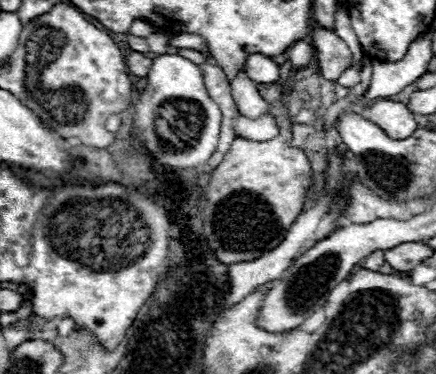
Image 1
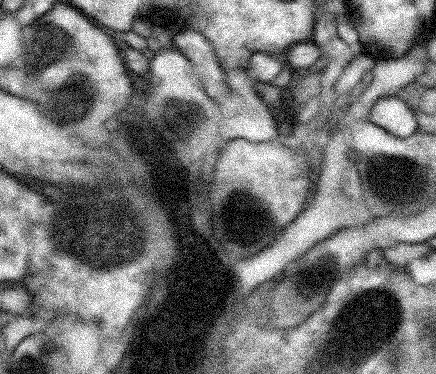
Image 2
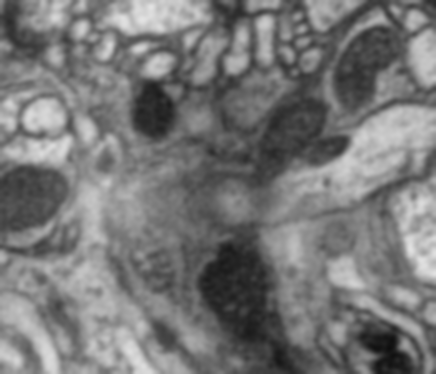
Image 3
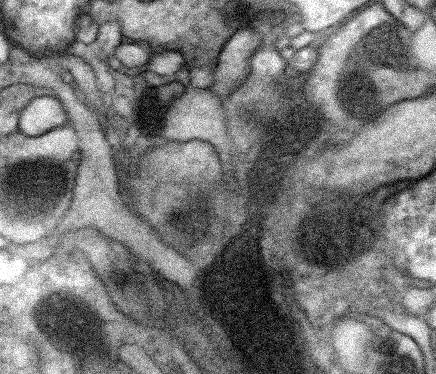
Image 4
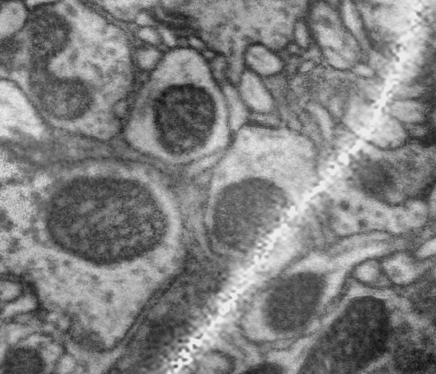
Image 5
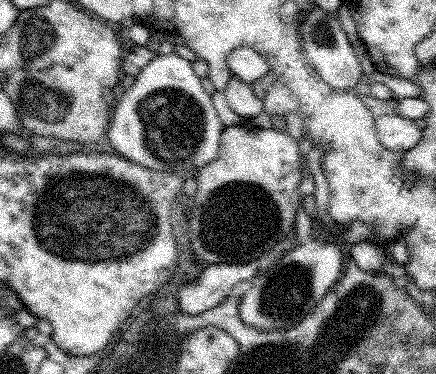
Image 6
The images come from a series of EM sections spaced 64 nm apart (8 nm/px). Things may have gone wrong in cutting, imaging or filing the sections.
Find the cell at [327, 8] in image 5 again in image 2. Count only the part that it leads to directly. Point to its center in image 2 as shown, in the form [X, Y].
[337, 55]

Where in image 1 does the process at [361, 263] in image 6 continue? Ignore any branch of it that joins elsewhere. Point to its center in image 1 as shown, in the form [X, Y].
[376, 259]

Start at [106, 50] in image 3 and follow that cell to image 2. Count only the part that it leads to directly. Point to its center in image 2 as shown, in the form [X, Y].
[325, 26]

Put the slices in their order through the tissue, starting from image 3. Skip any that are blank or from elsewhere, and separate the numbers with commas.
3, 4, 2, 1, 5, 6

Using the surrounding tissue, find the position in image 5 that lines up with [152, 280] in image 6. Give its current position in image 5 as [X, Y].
[164, 278]

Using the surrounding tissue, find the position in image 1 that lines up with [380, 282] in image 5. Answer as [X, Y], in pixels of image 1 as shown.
[386, 272]

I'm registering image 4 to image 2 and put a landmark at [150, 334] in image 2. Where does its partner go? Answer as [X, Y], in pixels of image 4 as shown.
[285, 334]

